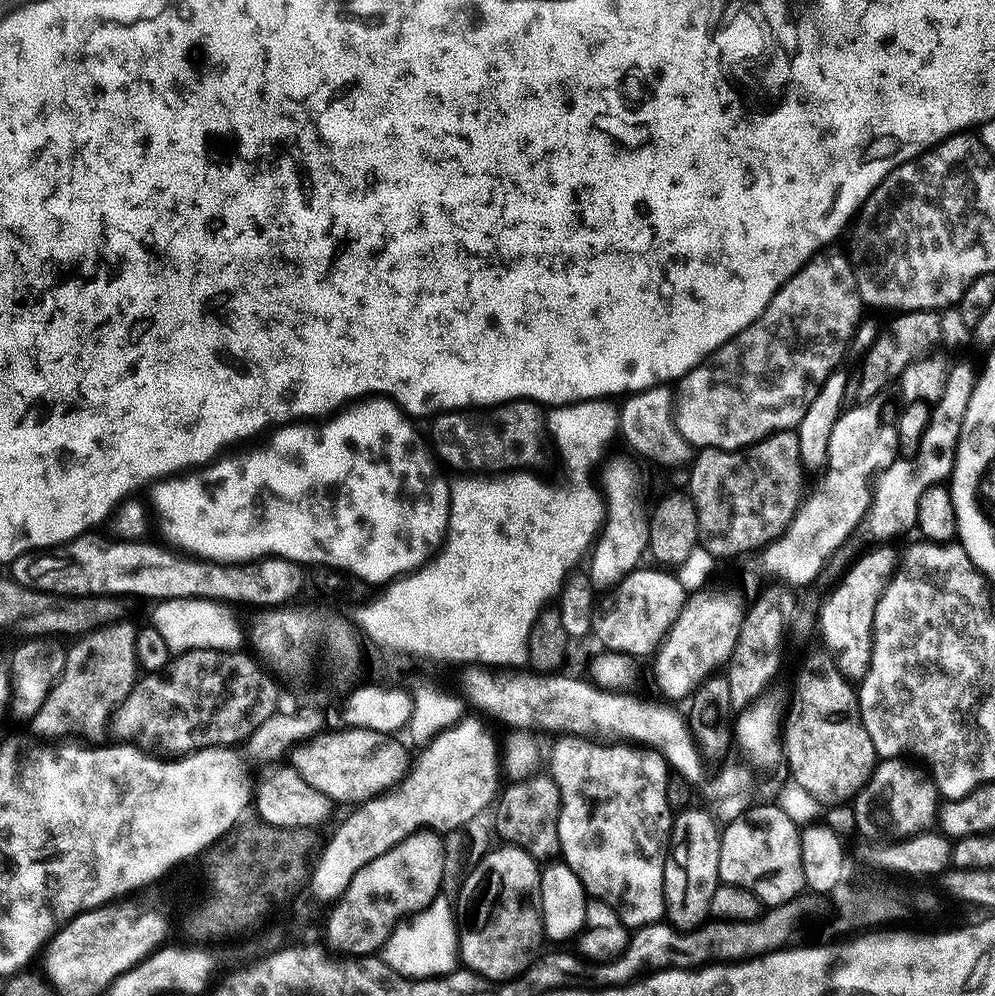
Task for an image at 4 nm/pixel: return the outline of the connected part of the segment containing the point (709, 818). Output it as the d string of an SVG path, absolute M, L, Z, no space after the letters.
M707 807L684 808L675 813L672 822L670 855L665 862L664 900L667 923L676 929L696 929L709 919L711 899L720 881L719 856L712 856L712 850L680 850L688 848L688 832L713 832L718 827L718 820Z

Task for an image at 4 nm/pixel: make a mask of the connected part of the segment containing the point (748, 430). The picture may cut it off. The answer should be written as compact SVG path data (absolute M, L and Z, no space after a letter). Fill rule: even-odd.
M821 250L817 252L807 264L802 265L776 291L774 298L770 298L766 310L762 310L762 314L753 324L746 326L746 330L742 330L734 339L726 342L716 352L713 352L707 360L704 360L699 366L692 368L686 375L680 377L678 381L680 389L674 392L674 421L682 438L693 449L721 448L726 451L738 451L740 449L748 449L774 432L787 432L798 428L799 423L802 422L803 415L806 414L807 407L814 401L815 395L818 394L820 388L825 387L829 383L830 377L840 366L838 365L840 358L843 356L844 350L846 354L846 351L849 349L852 337L856 334L856 325L862 319L862 313L860 313L862 301L858 294L856 270L852 266L851 259L845 253L843 256L840 252L832 251Z

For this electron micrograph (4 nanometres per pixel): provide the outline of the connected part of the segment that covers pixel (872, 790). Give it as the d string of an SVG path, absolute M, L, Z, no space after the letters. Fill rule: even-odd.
M904 758L881 759L850 804L858 819L888 828L889 837L892 838L917 836L919 832L929 831L937 823L938 809L942 804L942 797L931 775L923 767L907 762L912 763Z

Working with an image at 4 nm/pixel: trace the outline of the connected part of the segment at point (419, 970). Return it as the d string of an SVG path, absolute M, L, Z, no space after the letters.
M437 895L426 908L400 920L393 929L380 952L381 959L392 969L413 979L444 976L456 970L460 961L455 913L451 899L445 896Z

